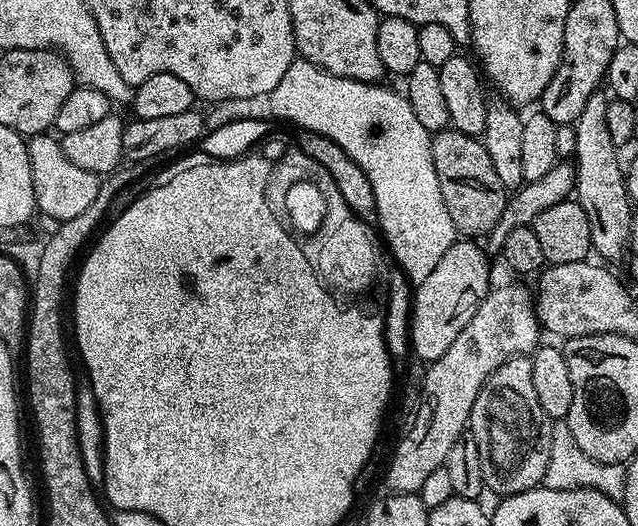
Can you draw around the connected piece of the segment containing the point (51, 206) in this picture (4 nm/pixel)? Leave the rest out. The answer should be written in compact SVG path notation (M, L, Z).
M52 133L32 135L27 145L31 160L31 184L35 188L37 210L49 218L54 218L54 223L57 224L71 220L74 216L80 216L94 202L95 196L99 196L102 179L67 160L60 141Z

